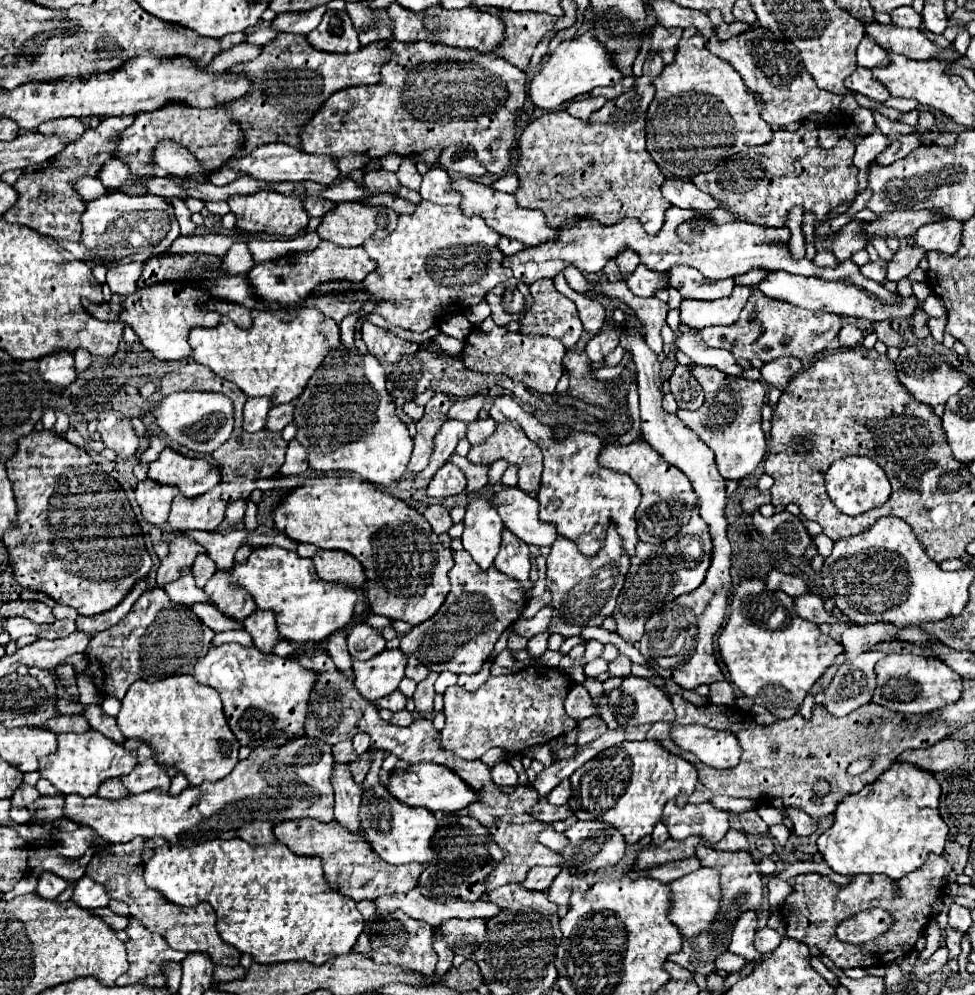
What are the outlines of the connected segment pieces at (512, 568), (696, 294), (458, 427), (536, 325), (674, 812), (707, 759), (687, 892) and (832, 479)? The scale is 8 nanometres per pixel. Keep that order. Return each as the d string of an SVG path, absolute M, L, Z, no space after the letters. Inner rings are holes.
M504 530L504 542L500 548L500 554L496 556L496 570L504 572L506 576L512 576L514 580L520 582L524 594L530 598L532 596L532 582L530 582L530 550L526 542L520 542L514 534L508 534Z
M672 266L668 270L670 286L676 288L682 298L694 298L694 300L718 300L732 294L734 280L706 280L700 272L688 268L688 266Z
M452 420L444 422L444 426L440 428L440 432L434 438L434 452L430 456L428 466L420 474L416 474L412 482L414 490L426 488L428 482L434 478L434 474L448 462L448 456L454 452L458 440L466 438L466 426L468 422L452 422Z
M544 278L540 282L534 282L530 286L530 294L534 298L534 304L530 306L528 314L524 314L524 318L520 318L520 334L526 336L552 336L556 340L560 340L566 348L574 348L582 336L582 322L576 314L576 304L566 298L564 294L560 294L554 286L552 280Z
M672 800L666 802L664 806L664 816L662 816L662 824L668 828L668 834L672 840L684 840L688 836L700 836L704 838L708 844L716 844L718 840L724 838L724 834L730 830L730 812L716 808L712 802L704 802L704 804L686 804L684 808L678 808Z
M706 726L672 728L672 740L712 768L732 768L740 762L740 744L726 732L716 732Z
M700 868L692 874L686 874L674 882L670 882L670 894L672 894L672 910L668 912L670 922L678 926L680 934L684 938L694 938L700 934L700 930L708 930L712 924L712 918L716 918L716 910L720 908L720 888L718 888L718 874L716 870Z
M846 456L834 462L826 472L826 490L836 508L846 514L868 512L882 506L890 498L890 482L886 474L880 470L880 466L876 466L876 462L862 456Z

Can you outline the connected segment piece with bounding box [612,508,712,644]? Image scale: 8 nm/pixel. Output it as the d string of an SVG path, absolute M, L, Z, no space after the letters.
M698 508L692 510L692 518L686 526L680 528L676 536L662 544L644 544L638 542L636 546L636 556L630 558L630 570L626 574L624 582L624 592L618 598L616 604L616 614L612 616L618 624L618 634L628 642L628 644L638 644L638 640L644 634L644 624L646 620L664 606L664 602L670 602L672 598L678 598L682 594L688 594L696 590L710 568L712 562L712 538L710 538L710 528L708 524L700 518Z

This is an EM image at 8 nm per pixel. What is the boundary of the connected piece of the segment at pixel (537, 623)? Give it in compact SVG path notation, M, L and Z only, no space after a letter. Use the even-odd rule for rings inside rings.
M546 606L544 610L540 610L534 618L526 618L526 620L516 620L514 622L514 634L518 636L524 636L524 638L532 638L540 632L544 632L548 628L548 622L552 618L552 610L550 606Z

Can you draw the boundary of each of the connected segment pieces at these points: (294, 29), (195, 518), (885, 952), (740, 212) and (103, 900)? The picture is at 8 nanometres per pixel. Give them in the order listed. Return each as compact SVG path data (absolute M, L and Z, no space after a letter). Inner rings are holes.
M324 6L320 10L310 10L308 14L278 14L272 22L272 28L278 32L292 32L292 34L308 34L312 28L320 24L324 16Z
M220 490L202 494L200 498L184 498L178 494L172 502L168 524L174 530L216 530L224 520L226 502L220 498Z
M930 854L928 862L920 866L920 870L910 872L900 882L892 882L884 876L876 874L858 874L852 884L838 886L830 882L826 876L820 874L800 874L794 878L788 878L788 884L794 888L794 892L786 898L780 914L786 922L786 936L792 936L798 942L804 942L806 946L816 946L820 952L824 952L838 968L868 968L868 966L886 966L892 964L898 956L908 954L914 950L916 940L924 934L930 918L930 906L940 898L944 892L944 876L952 868L944 860L944 856ZM892 888L900 888L902 896L892 896ZM866 908L886 908L894 922L886 934L880 934L874 942L866 944L846 944L836 938L836 926L860 910Z
M778 130L772 134L772 140L764 146L756 146L750 154L738 154L732 160L748 158L752 162L750 168L744 170L726 170L726 166L718 166L712 172L694 176L694 184L720 200L720 208L712 210L708 216L714 222L730 222L730 220L746 220L750 224L760 226L784 226L788 218L788 210L794 204L804 206L816 214L816 226L828 220L828 212L838 204L852 200L858 188L858 168L852 164L854 142L838 140L832 148L808 148L802 144L796 132Z
M82 876L76 884L74 884L74 892L72 892L72 900L80 906L80 908L100 908L100 906L108 906L110 898L104 890L102 884L90 880L88 876Z

